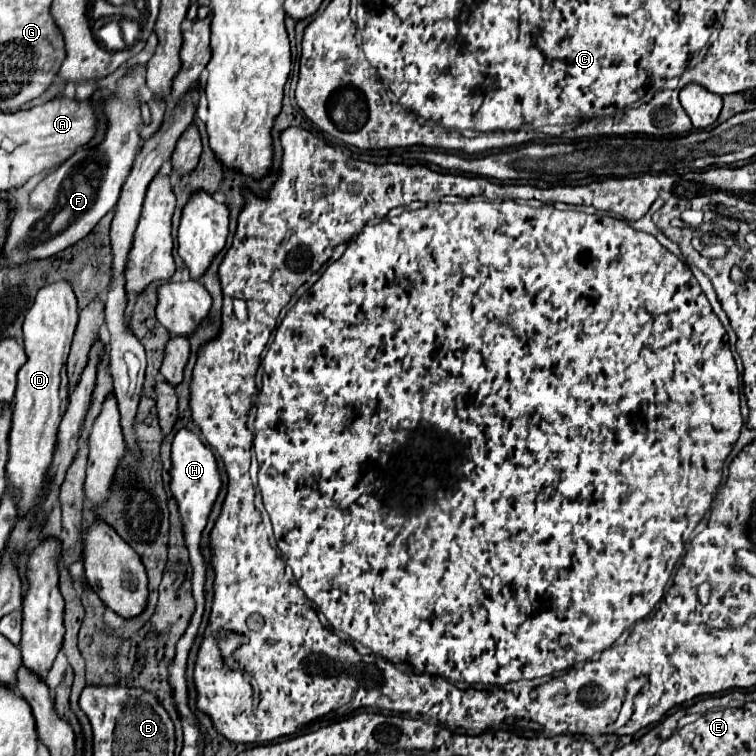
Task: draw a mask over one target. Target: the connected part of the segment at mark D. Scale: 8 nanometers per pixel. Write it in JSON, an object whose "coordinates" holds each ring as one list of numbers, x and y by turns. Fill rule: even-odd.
{"coordinates":[[57,281,41,287,35,297,33,307,27,311,23,321,23,339,27,363,19,369,17,391,13,403,13,427,9,433,9,461,7,475,9,483,19,491,17,507,19,517,35,507,47,467,53,459,55,435,61,417,67,409,67,375,65,361,69,355,69,345,79,319,77,297,69,281]]}

